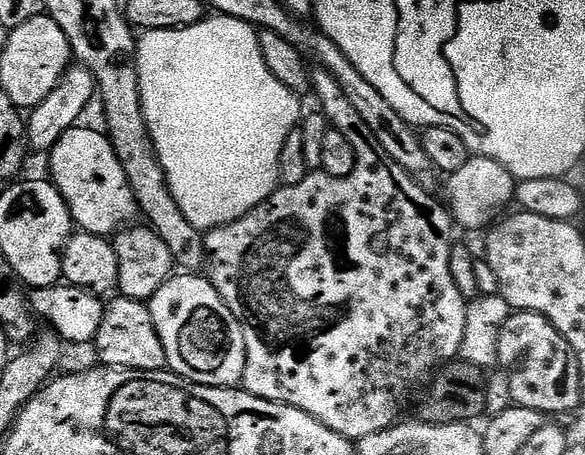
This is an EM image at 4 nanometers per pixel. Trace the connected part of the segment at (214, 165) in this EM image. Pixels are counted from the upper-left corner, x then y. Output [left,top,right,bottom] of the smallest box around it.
[136,16,301,232]

